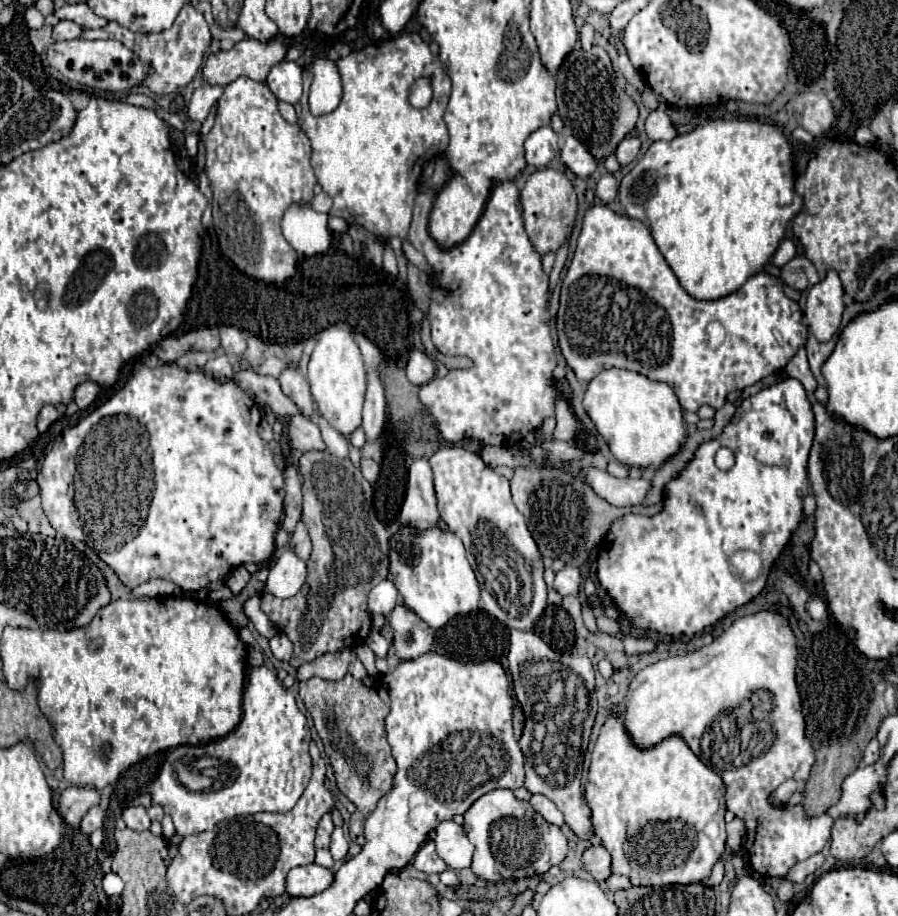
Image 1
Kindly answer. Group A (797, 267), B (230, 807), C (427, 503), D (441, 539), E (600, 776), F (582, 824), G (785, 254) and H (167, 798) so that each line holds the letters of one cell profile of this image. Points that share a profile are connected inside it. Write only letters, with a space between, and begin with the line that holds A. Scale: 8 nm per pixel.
A
B H
C
D
E
F
G

